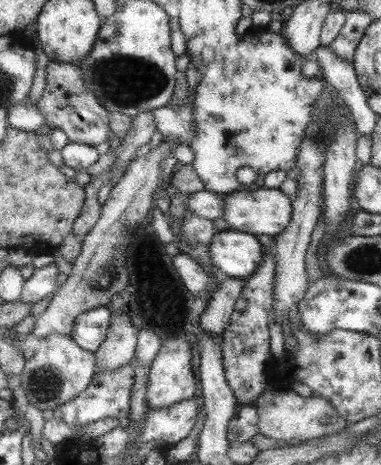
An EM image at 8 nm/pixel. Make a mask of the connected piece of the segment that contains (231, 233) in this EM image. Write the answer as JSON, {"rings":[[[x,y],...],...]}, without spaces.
{"rings":[[[231,228],[213,236],[209,251],[217,271],[224,277],[247,280],[265,262],[264,245],[257,236]]]}

